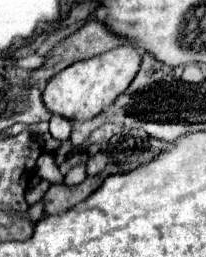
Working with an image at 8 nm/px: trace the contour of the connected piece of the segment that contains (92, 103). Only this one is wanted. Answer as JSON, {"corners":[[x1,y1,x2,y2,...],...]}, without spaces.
{"corners":[[129,44,93,56,89,60,79,60,69,68,65,68,63,72,55,74,47,82,43,90,43,102,47,110,53,114,65,116,69,120,89,120,99,112,103,112,107,106,111,106,115,98,127,90,127,86,139,72,139,66,141,66,141,54]]}

